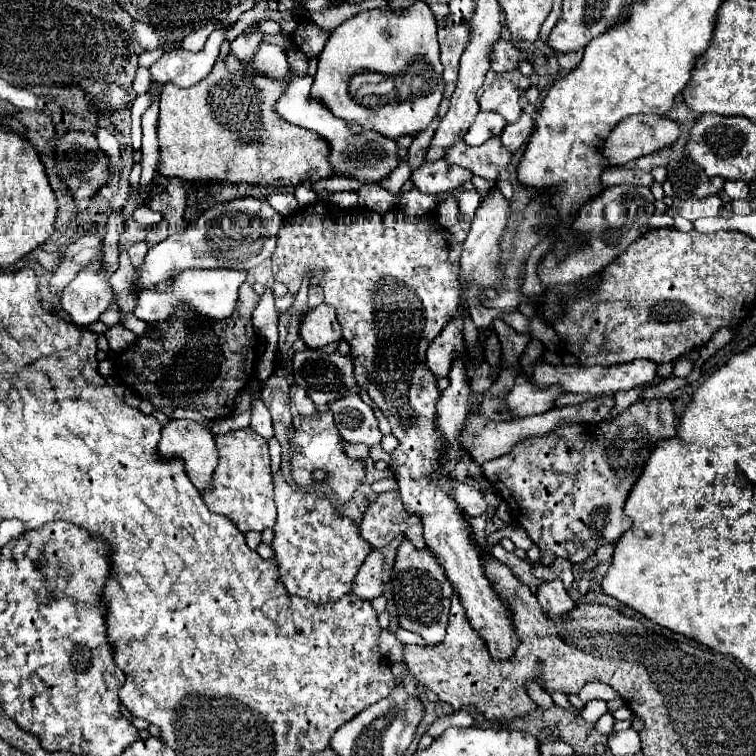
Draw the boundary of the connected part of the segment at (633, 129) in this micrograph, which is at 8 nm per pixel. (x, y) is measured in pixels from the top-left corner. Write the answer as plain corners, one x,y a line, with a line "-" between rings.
630,115
626,119
622,119
610,133
610,137
606,139
602,153
604,157
610,161
610,165
626,165
634,159
640,159
644,155
656,153
664,147
672,147
680,137
680,125
676,121
672,121
670,117
662,117
662,115

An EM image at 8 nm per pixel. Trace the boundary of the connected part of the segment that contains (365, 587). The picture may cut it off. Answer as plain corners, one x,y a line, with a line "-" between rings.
374,549
364,565
360,567
360,573
354,583
354,595
360,599
376,599
382,595
382,571
384,571
384,555

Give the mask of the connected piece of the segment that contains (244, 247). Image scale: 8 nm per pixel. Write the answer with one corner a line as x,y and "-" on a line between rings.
242,197
224,203
216,203
184,231
166,237
148,249
144,261
134,271
134,289
152,289
158,283
174,279
186,269
252,269
270,259
276,249
276,235
284,225
284,217
278,215
268,201
256,197

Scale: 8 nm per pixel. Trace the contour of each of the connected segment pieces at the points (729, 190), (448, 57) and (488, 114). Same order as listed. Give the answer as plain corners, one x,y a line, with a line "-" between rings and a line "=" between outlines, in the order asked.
724,181
724,193
730,199
750,199
748,185
744,181
=
468,23
460,25
448,25
438,29
438,43
440,43
440,57
444,65
444,81
446,83
456,83
458,79
458,63
460,55
464,53
464,47
468,45
470,39
470,29
=
480,111
476,115
476,121
468,129
468,133
464,135
464,141
468,145
482,145
490,137
498,137
502,133
504,125
506,125
506,121
502,115
496,115
492,111

